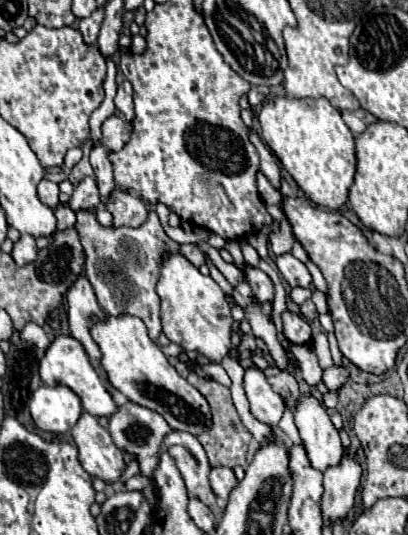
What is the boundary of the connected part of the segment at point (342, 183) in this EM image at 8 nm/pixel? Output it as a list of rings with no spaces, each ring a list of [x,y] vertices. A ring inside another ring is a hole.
[[[275,96],[267,100],[259,112],[259,124],[261,124],[261,136],[265,144],[275,152],[275,156],[281,160],[283,168],[293,176],[293,180],[299,184],[299,188],[311,198],[317,206],[325,206],[329,210],[339,210],[347,202],[349,186],[353,184],[355,176],[355,142],[353,136],[343,122],[337,108],[331,106],[327,98],[289,98],[289,96]]]

